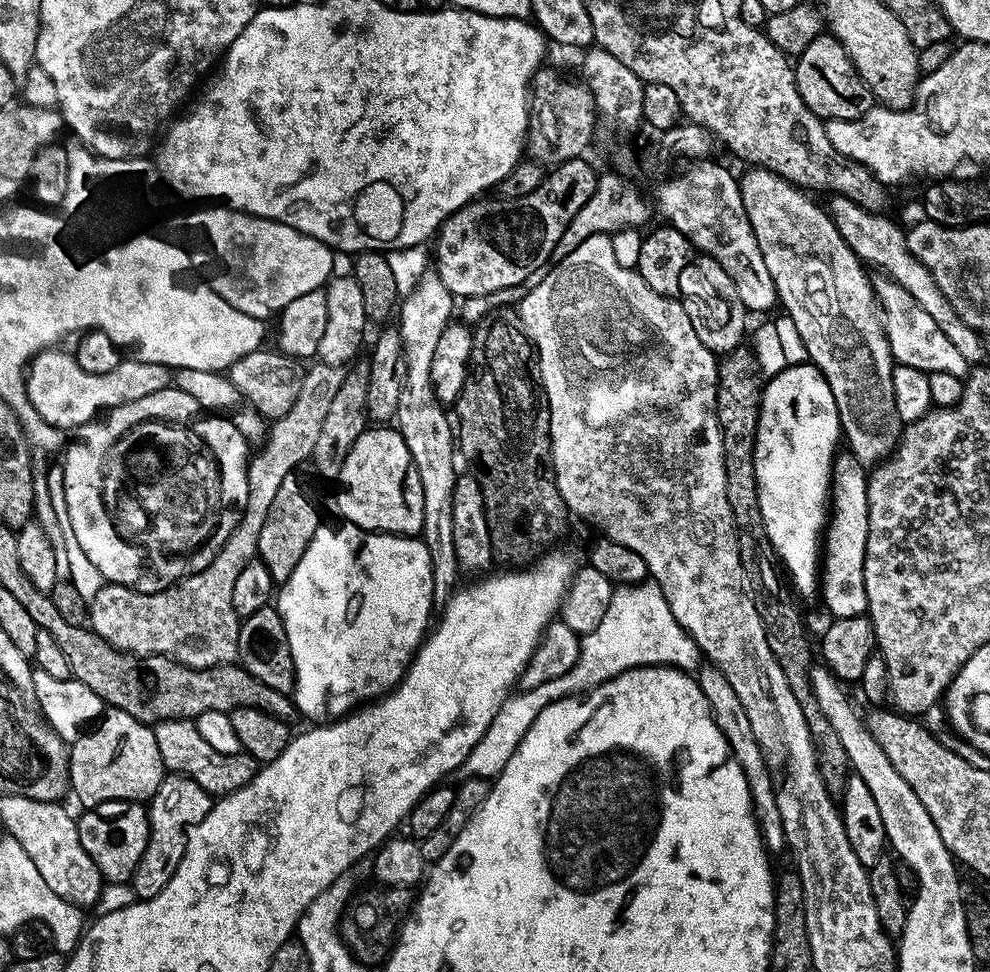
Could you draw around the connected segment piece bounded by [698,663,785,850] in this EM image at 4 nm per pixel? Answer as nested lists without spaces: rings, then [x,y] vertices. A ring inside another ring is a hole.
[[[705,663],[699,669],[698,679],[700,688],[704,691],[705,698],[712,711],[712,717],[716,719],[718,730],[726,738],[726,742],[732,751],[732,757],[742,766],[742,774],[746,774],[746,782],[750,786],[750,798],[752,799],[752,814],[756,817],[756,825],[760,828],[760,836],[764,839],[764,846],[769,850],[783,849],[784,827],[782,826],[782,814],[778,814],[778,798],[776,797],[776,785],[770,765],[754,738],[754,730],[750,730],[750,720],[746,718],[746,712],[742,710],[742,704],[738,702],[738,694],[730,687],[730,682],[712,664]]]

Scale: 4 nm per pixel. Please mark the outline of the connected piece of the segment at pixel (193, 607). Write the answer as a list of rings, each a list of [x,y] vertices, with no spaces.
[[[312,363],[307,365],[309,368],[301,375],[298,396],[294,398],[290,410],[286,410],[282,418],[271,421],[262,443],[249,459],[246,510],[238,526],[234,526],[234,534],[230,534],[218,554],[214,554],[214,560],[201,572],[184,576],[170,587],[157,592],[136,592],[133,588],[121,584],[105,582],[98,594],[94,594],[88,605],[87,623],[111,648],[117,648],[120,652],[131,652],[137,658],[168,656],[177,664],[185,664],[191,668],[213,668],[215,664],[231,664],[236,660],[241,617],[236,615],[232,605],[234,581],[238,578],[242,566],[246,566],[246,562],[257,559],[258,534],[262,534],[262,522],[266,522],[266,514],[278,495],[278,486],[282,486],[282,478],[286,478],[286,474],[297,471],[301,467],[300,463],[303,460],[305,463],[311,457],[314,442],[318,442],[318,433],[322,431],[322,418],[326,418],[326,410],[330,410],[330,402],[334,394],[338,394],[338,386],[344,381],[343,367]]]

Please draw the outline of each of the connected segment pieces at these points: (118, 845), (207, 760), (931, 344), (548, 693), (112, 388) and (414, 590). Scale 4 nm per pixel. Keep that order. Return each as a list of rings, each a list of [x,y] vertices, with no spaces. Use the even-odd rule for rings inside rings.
[[[132,802],[121,807],[117,816],[99,816],[96,810],[84,810],[79,813],[76,825],[82,850],[90,854],[94,866],[98,866],[101,877],[112,884],[127,885],[134,870],[146,850],[148,841],[148,809],[143,803]]]
[[[191,719],[162,720],[152,728],[152,733],[154,738],[158,738],[158,754],[162,754],[165,769],[172,774],[190,777],[213,798],[229,796],[231,792],[236,792],[242,785],[249,784],[258,771],[258,762],[243,750],[238,754],[218,754],[218,750],[214,750],[210,746],[210,742],[206,742],[206,738],[202,738],[202,734],[198,734],[196,725]]]
[[[880,278],[874,284],[876,299],[882,305],[886,315],[883,317],[884,332],[896,364],[910,366],[926,373],[948,373],[963,379],[970,370],[970,365],[944,335],[936,321],[928,312],[921,309],[919,303],[902,286],[889,278]]]
[[[655,582],[617,587],[598,628],[582,636],[580,657],[575,666],[562,674],[562,678],[554,678],[537,688],[517,691],[504,700],[486,734],[478,738],[478,746],[474,746],[464,760],[463,775],[481,776],[487,781],[499,776],[506,762],[510,762],[510,754],[518,750],[518,742],[522,742],[526,730],[534,726],[534,718],[538,718],[538,714],[542,714],[542,710],[554,702],[565,700],[567,696],[580,696],[632,668],[667,666],[692,674],[701,664],[700,647],[690,639],[678,618],[670,614],[670,606]]]
[[[57,346],[39,352],[28,365],[24,378],[28,401],[34,410],[38,410],[40,417],[50,422],[50,426],[61,430],[81,428],[114,406],[126,406],[126,402],[135,402],[146,394],[154,394],[169,387],[174,380],[173,373],[166,365],[139,358],[121,359],[120,364],[107,374],[86,374],[86,370],[78,366],[75,355],[71,351],[64,351],[68,350]]]
[[[339,522],[340,524],[321,523],[320,529],[310,538],[310,546],[306,546],[306,554],[298,558],[298,566],[294,566],[294,574],[279,585],[274,596],[274,607],[279,612],[282,622],[286,626],[286,638],[290,642],[290,654],[294,658],[296,671],[296,686],[294,699],[296,711],[301,717],[309,716],[312,722],[331,722],[347,716],[357,706],[379,698],[392,691],[408,671],[412,657],[416,655],[426,633],[430,628],[428,615],[434,612],[432,602],[432,578],[430,552],[420,538],[410,536],[397,536],[386,532],[367,532],[357,524]]]

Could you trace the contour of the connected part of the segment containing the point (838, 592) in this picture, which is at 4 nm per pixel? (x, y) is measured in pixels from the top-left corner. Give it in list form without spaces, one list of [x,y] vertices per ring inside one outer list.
[[[844,450],[835,457],[830,485],[830,519],[822,537],[822,575],[819,595],[835,619],[863,616],[868,610],[864,559],[868,537],[868,476],[865,465],[857,462],[851,451]]]

